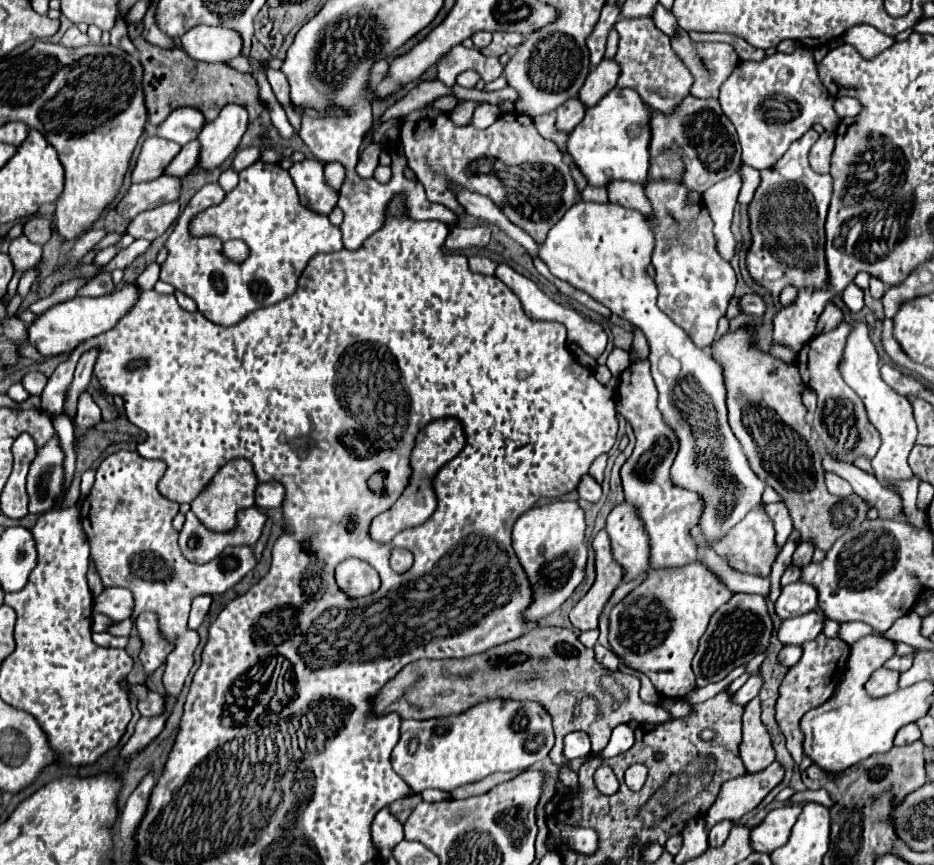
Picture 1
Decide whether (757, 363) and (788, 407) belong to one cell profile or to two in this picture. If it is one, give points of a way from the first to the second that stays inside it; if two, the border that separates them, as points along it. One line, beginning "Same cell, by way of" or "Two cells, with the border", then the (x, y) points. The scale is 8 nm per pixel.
Same cell, by way of (777, 390)

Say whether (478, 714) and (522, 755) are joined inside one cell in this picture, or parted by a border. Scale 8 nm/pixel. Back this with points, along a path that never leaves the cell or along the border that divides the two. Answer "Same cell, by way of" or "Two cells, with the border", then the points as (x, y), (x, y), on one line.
Same cell, by way of (496, 740)

